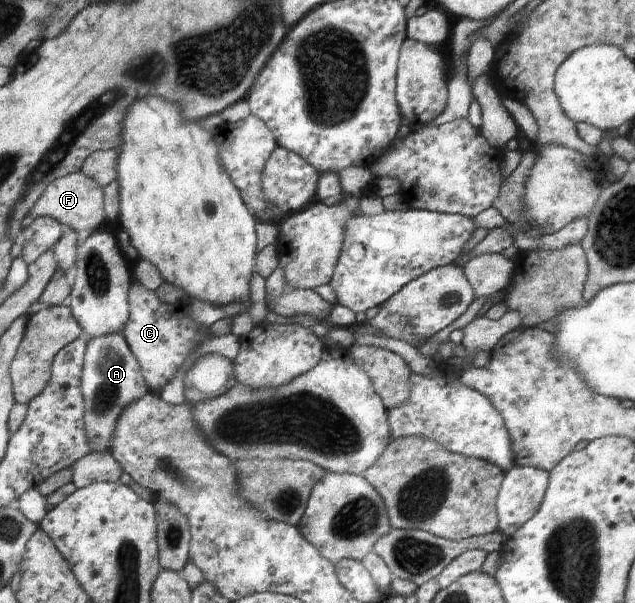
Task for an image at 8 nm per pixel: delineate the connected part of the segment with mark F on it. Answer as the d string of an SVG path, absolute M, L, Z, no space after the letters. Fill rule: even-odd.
M75 172L65 177L57 178L47 188L42 197L33 207L33 218L37 216L49 216L63 224L67 229L91 234L105 219L103 213L104 191L93 179L83 172Z

